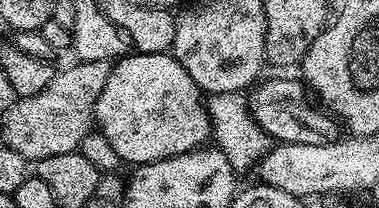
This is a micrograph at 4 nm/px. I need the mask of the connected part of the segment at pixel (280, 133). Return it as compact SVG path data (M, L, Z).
M298 77L295 78L271 78L268 82L260 81L249 94L253 120L271 140L279 144L285 142L289 144L338 142L341 134L340 131L335 131L334 124L336 125L336 123L333 121L332 115L326 109L316 105L306 85Z

